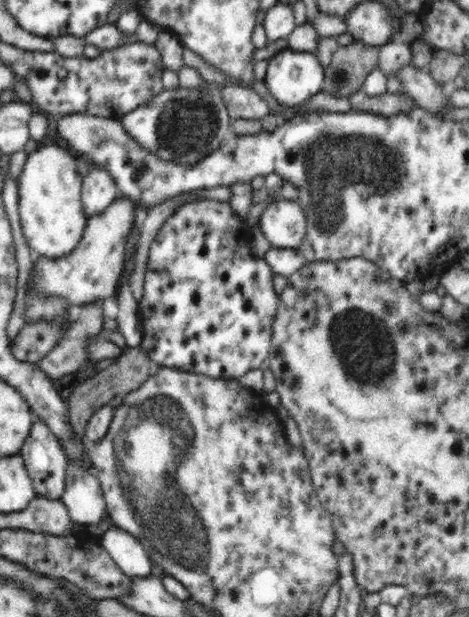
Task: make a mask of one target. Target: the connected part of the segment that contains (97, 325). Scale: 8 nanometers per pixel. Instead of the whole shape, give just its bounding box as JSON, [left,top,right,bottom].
[37,303,103,380]

